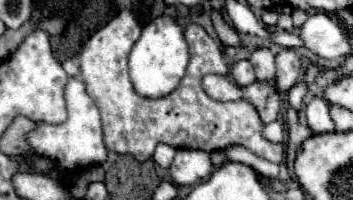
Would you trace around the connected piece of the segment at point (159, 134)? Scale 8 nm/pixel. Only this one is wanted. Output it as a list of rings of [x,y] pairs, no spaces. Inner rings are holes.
[[[190,24],[186,28],[186,40],[190,46],[190,62],[180,86],[162,98],[142,98],[136,94],[128,76],[128,54],[140,32],[124,32],[124,26],[104,26],[96,30],[84,44],[80,54],[82,80],[86,92],[96,102],[102,114],[104,142],[108,150],[118,154],[132,154],[138,162],[152,158],[154,148],[164,142],[172,148],[194,148],[204,152],[224,150],[230,146],[244,146],[260,158],[270,162],[284,162],[284,144],[272,144],[262,136],[264,124],[254,106],[248,100],[216,102],[202,90],[204,74],[228,74],[230,68],[224,60],[224,52],[216,40],[212,40],[202,26]]]

